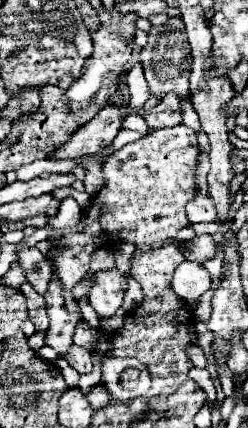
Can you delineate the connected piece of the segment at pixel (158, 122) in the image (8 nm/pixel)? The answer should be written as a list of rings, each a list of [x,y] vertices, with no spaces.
[[[159,102],[157,106],[153,106],[151,110],[141,108],[141,110],[137,110],[137,114],[147,120],[147,124],[149,124],[151,130],[173,128],[173,126],[177,126],[177,124],[181,122],[181,112],[179,112],[177,108],[175,108],[175,110],[169,108],[169,106],[165,106],[165,104],[161,104],[161,102]]]

